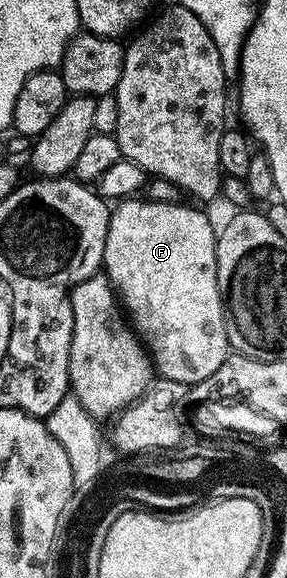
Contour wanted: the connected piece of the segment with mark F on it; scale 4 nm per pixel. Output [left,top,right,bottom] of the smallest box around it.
[102,198,230,386]

